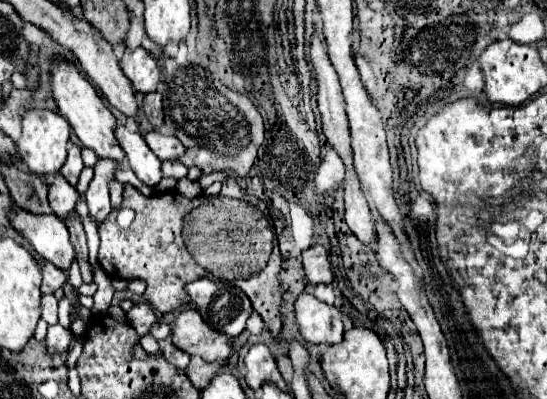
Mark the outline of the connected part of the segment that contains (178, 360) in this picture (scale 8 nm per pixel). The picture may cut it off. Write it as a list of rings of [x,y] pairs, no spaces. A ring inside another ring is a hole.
[[[170,338],[158,340],[158,344],[160,344],[160,350],[162,350],[164,358],[166,358],[170,364],[174,364],[174,366],[180,368],[180,370],[186,370],[186,364],[188,364],[188,360],[190,360],[190,356],[188,356],[186,352],[178,350],[178,348],[172,344]]]

